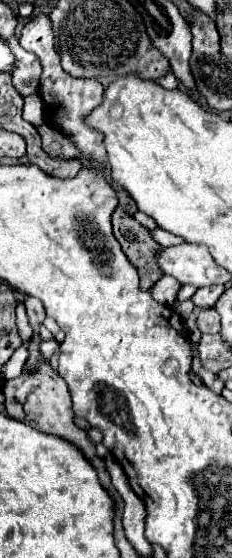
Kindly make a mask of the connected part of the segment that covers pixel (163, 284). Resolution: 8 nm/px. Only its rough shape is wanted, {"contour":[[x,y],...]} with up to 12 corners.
{"contour":[[162,276],[150,288],[158,304],[176,302],[178,280]]}

